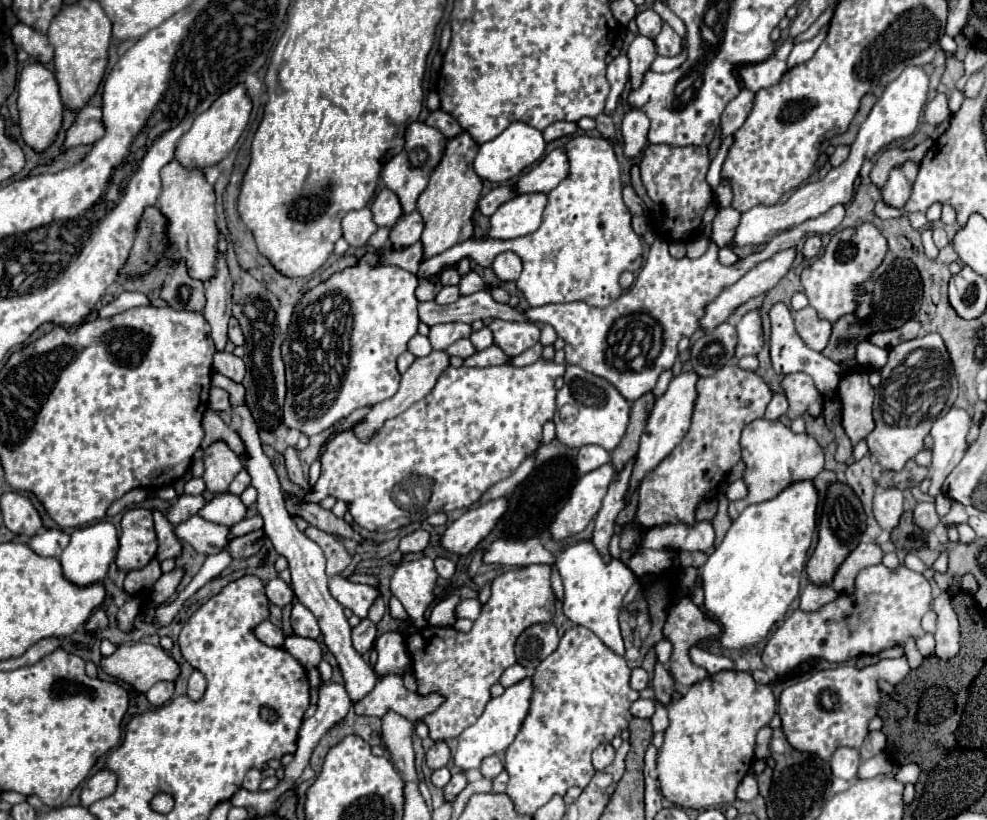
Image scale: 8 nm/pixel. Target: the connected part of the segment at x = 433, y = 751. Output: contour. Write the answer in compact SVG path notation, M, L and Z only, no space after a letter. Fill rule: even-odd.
M440 741L440 743L434 743L428 751L426 751L426 765L432 769L432 771L436 771L436 769L440 769L440 767L446 767L448 765L448 761L450 761L450 749L448 749L448 745L444 743L444 741Z

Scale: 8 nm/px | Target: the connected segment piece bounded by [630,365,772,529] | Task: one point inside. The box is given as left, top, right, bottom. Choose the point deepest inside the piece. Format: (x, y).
(727, 401)

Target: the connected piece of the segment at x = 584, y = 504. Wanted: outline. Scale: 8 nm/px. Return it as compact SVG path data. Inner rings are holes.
M602 465L602 469L594 469L586 475L582 475L572 489L566 505L562 511L556 513L548 527L548 535L554 541L562 541L570 535L576 535L588 527L588 523L596 517L602 499L608 491L610 481L614 479L614 469L608 465Z

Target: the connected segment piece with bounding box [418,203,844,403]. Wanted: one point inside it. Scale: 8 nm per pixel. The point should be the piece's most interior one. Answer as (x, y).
(629, 343)

